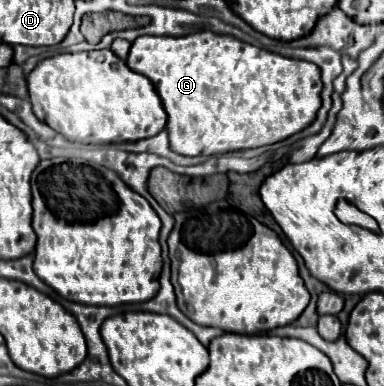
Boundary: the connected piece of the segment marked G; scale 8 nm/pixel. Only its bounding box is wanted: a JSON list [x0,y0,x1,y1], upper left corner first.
[126,30,322,156]

